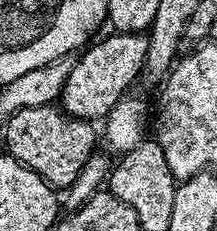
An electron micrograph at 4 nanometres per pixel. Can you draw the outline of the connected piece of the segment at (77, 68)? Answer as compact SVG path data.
M111 31L108 34L108 37L101 38L96 45L88 44L78 54L79 61L77 57L63 84L61 94L63 112L79 117L82 121L94 122L95 117L106 118L111 108L121 98L121 94L128 90L127 84L145 69L148 38L143 33Z

